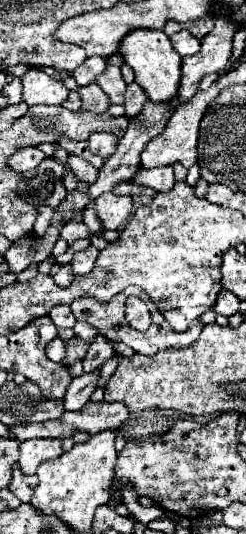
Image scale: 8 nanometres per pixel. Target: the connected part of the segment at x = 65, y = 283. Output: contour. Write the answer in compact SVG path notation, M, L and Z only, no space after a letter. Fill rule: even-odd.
M67 263L67 265L63 265L61 269L59 269L59 273L53 277L57 283L59 283L59 287L69 287L71 285L71 281L73 281L73 273L71 273L71 263Z

